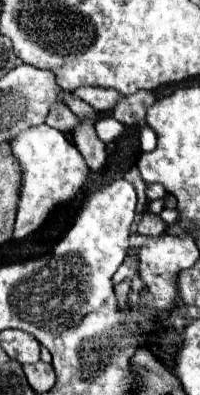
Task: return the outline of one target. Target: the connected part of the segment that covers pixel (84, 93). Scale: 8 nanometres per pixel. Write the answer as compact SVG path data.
M80 87L80 89L72 91L72 95L86 101L88 105L92 105L100 113L110 111L120 99L124 99L124 95L120 95L118 91L104 89L104 87Z

